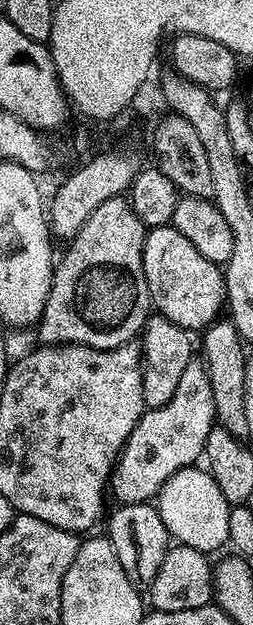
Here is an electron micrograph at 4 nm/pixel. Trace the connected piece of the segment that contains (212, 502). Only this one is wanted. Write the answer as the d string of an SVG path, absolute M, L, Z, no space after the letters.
M194 465L175 472L156 495L155 507L168 535L176 543L206 554L214 554L228 545L232 507L210 471Z

